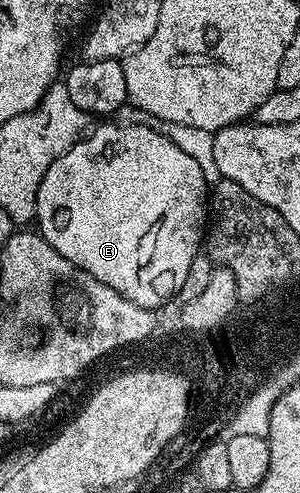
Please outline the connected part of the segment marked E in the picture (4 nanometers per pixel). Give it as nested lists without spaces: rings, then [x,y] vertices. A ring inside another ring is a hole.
[[[115,120],[104,121],[107,122],[104,126],[80,137],[49,164],[49,172],[45,172],[37,194],[35,222],[38,233],[63,257],[64,263],[97,276],[101,284],[109,284],[125,300],[158,311],[159,306],[178,295],[193,258],[204,245],[209,179],[201,172],[197,160],[184,156],[162,129],[111,121]]]

